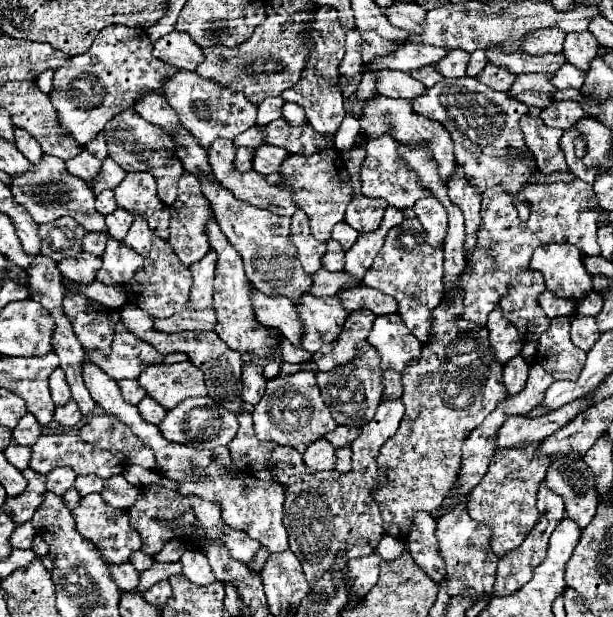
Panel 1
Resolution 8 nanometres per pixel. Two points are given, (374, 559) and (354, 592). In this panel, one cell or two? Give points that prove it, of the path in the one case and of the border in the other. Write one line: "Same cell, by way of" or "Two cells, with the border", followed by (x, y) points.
Same cell, by way of (363, 576)

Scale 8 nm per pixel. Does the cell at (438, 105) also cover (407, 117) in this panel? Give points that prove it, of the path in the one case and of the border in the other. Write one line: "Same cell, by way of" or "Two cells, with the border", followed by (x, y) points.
Two cells, with the border (412, 101), (415, 112), (425, 116), (425, 118), (436, 120), (436, 123), (441, 123), (448, 130), (452, 143)

